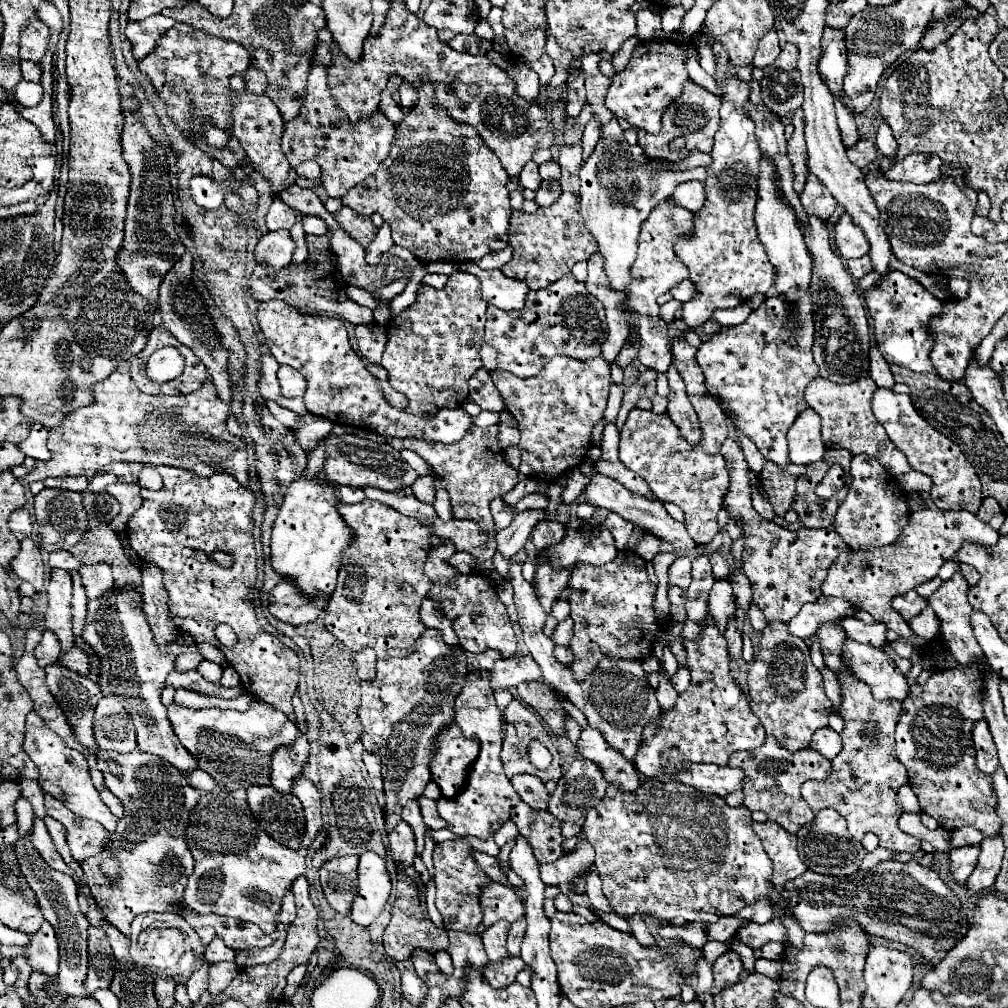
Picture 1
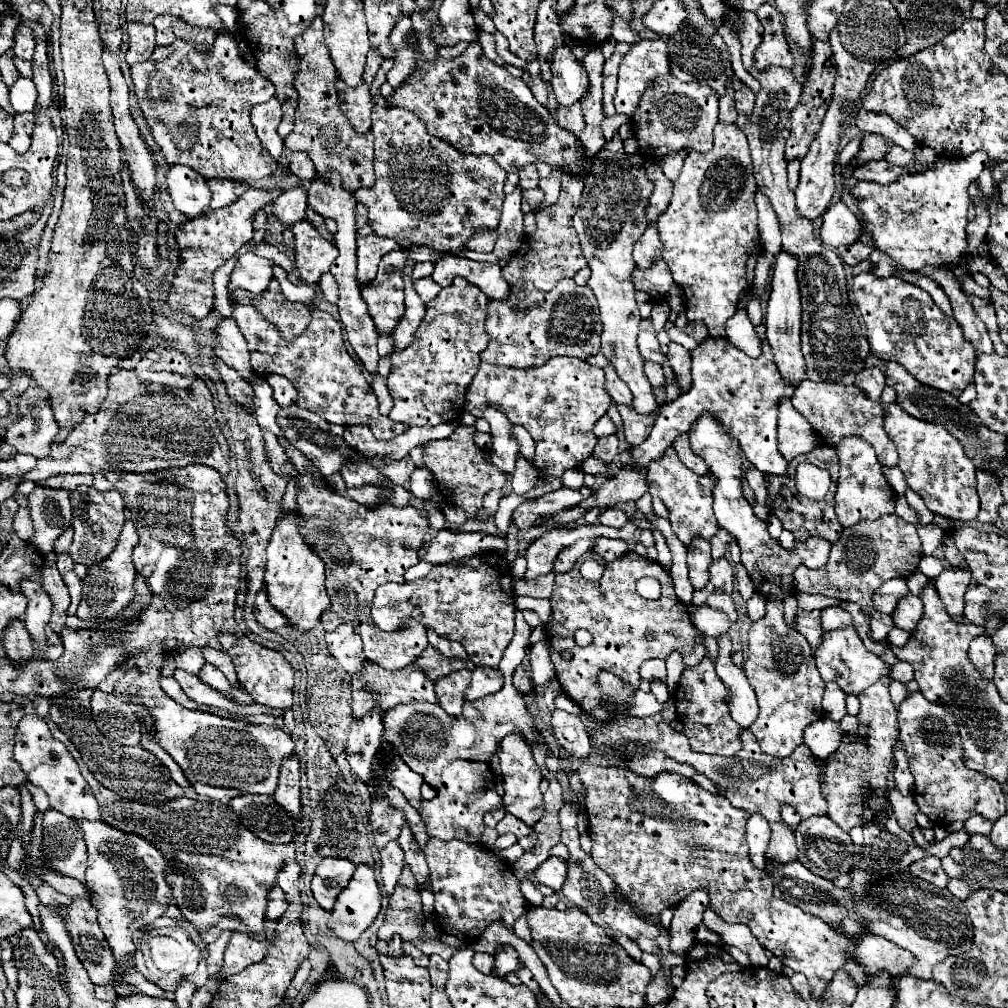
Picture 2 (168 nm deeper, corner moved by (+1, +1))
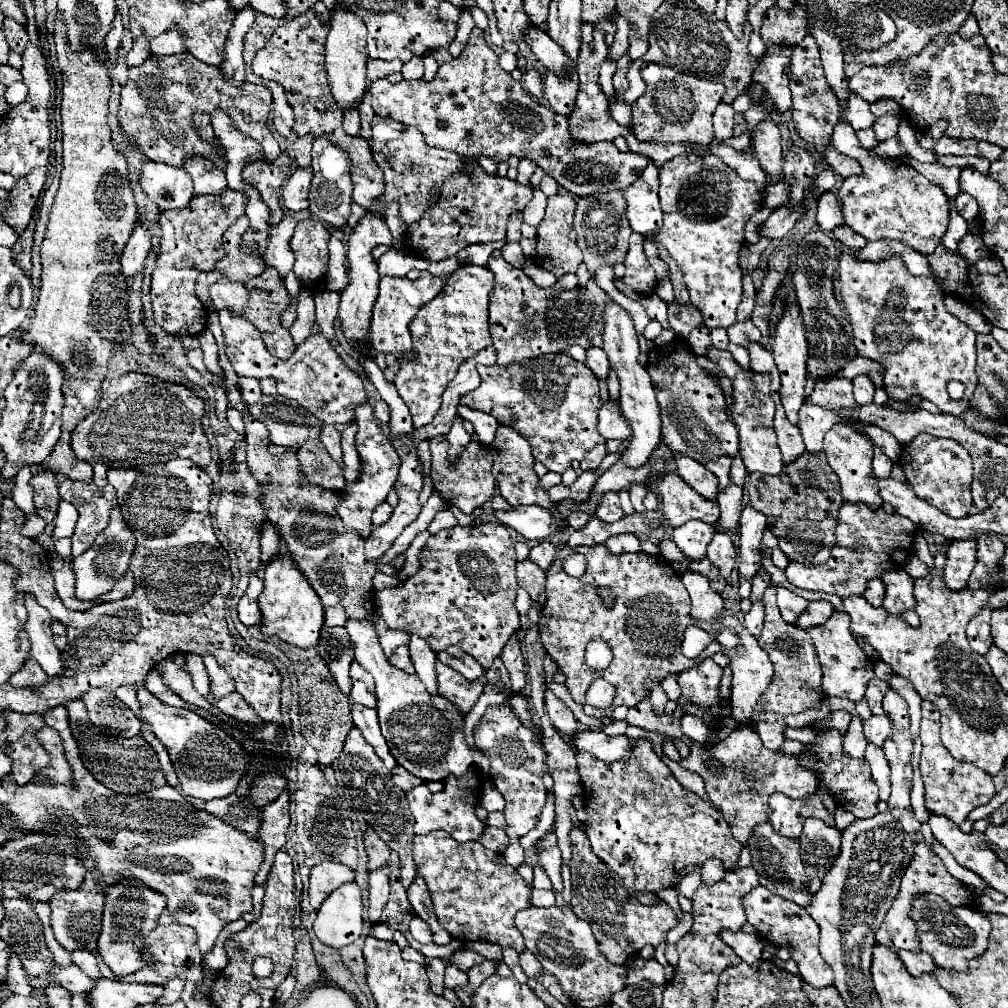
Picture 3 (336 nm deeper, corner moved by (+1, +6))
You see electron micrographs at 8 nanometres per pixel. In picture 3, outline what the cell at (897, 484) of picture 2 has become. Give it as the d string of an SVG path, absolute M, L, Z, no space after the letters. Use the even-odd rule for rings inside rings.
M875 447L875 455L873 455L873 471L877 477L885 479L891 475L891 469L893 469L893 461L889 457L885 457L885 453L881 449Z

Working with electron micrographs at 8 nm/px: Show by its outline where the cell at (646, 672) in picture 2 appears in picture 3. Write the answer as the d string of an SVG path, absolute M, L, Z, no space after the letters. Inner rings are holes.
M653 681L651 685L651 703L653 703L653 711L657 715L663 715L663 707L667 703L667 695L663 693L663 687L659 681Z

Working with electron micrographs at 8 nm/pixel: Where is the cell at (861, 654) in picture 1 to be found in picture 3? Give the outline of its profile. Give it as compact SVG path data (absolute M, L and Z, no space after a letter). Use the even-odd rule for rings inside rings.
M835 611L827 623L807 629L807 633L813 639L819 663L823 667L823 691L825 691L825 695L845 697L845 699L857 703L859 699L863 699L867 683L875 677L875 673L873 673L871 659L861 651L855 637L851 637L851 629L849 629L851 623L849 621L851 619L847 613Z

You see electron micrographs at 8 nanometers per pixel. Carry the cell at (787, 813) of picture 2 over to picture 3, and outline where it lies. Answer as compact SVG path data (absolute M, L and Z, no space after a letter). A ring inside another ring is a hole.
M775 793L769 799L769 823L775 833L783 837L799 837L807 817L817 817L833 825L827 809L817 795L809 799L791 799L783 793Z

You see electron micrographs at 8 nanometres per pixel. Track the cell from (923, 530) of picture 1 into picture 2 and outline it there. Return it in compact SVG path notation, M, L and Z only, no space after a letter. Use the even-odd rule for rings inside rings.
M895 514L883 516L879 520L861 520L855 526L843 528L839 540L831 548L831 554L825 566L817 570L811 570L807 566L797 566L793 584L797 592L823 594L831 598L851 600L861 608L867 606L867 610L871 610L871 616L873 616L871 640L883 642L895 624L891 622L891 616L879 614L871 608L871 594L875 592L875 588L879 588L883 582L891 578L907 578L909 574L913 574L921 558L923 558L921 542L913 524L901 520Z

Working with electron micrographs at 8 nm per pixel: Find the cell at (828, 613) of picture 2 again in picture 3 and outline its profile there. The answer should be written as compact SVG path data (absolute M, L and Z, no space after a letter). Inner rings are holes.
M813 601L813 603L809 603L807 611L799 617L797 625L803 627L803 629L823 625L823 621L827 621L827 617L831 617L833 611L835 609L833 609L833 605L829 601Z

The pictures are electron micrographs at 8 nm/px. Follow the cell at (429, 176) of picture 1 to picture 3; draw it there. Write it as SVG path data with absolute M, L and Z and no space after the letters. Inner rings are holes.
M375 115L371 121L371 131L371 149L385 175L385 191L383 197L379 197L379 205L369 207L367 211L385 219L387 207L397 203L405 227L411 227L415 221L419 221L419 217L423 217L423 213L435 205L439 197L439 185L443 185L443 181L453 175L467 173L467 165L479 165L485 169L485 173L497 173L497 163L491 161L491 157L459 157L457 153L427 147L419 129L391 121L389 117Z

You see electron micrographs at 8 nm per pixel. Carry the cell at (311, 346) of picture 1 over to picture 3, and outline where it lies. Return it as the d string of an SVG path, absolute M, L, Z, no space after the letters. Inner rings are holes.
M221 309L219 321L227 341L225 353L239 377L255 377L255 379L273 377L283 397L295 399L301 407L309 409L315 417L319 417L327 425L351 423L355 419L355 409L367 403L367 391L363 379L343 363L343 359L333 349L331 341L321 331L311 333L293 351L293 355L287 361L283 361L267 353L263 339L259 337L259 331L255 331L255 325L251 325L251 321L247 321L245 317L233 315L229 309Z

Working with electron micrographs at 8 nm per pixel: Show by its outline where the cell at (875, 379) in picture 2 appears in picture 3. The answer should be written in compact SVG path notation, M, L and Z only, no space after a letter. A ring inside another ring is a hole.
M855 377L853 393L855 393L855 401L859 405L869 405L873 401L873 393L875 393L875 385L873 385L871 377Z

